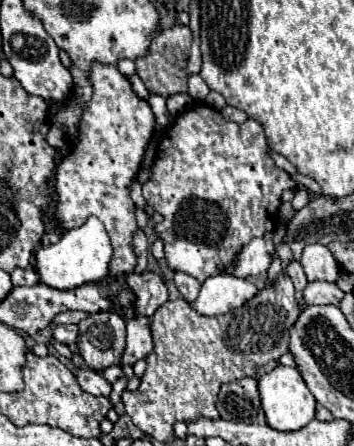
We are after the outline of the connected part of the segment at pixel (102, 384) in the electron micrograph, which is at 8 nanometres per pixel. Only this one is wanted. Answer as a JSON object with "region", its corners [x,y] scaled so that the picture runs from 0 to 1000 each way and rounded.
{"region":[[[237,825],[215,839],[215,848],[220,848],[220,861],[232,865],[232,874],[243,874],[260,888],[311,888],[311,879],[316,879],[316,861],[299,857],[299,848],[266,830]]]}

